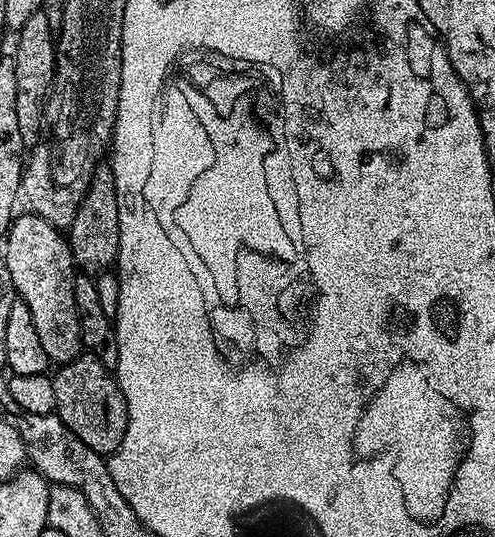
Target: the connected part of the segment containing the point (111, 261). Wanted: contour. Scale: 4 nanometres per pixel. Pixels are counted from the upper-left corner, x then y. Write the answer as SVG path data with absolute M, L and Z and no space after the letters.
M101 166L91 180L89 190L69 229L71 253L75 267L83 274L100 274L114 269L119 259L119 215L115 176L110 167Z

